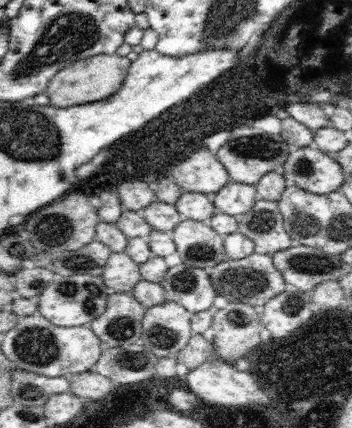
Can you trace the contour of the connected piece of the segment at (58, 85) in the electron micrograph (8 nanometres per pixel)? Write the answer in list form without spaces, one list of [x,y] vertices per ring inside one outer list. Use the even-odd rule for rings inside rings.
[[[101,54],[95,57],[69,63],[66,68],[59,70],[48,82],[44,94],[50,101],[50,106],[64,108],[98,102],[118,93],[124,84],[131,61],[118,54]]]

